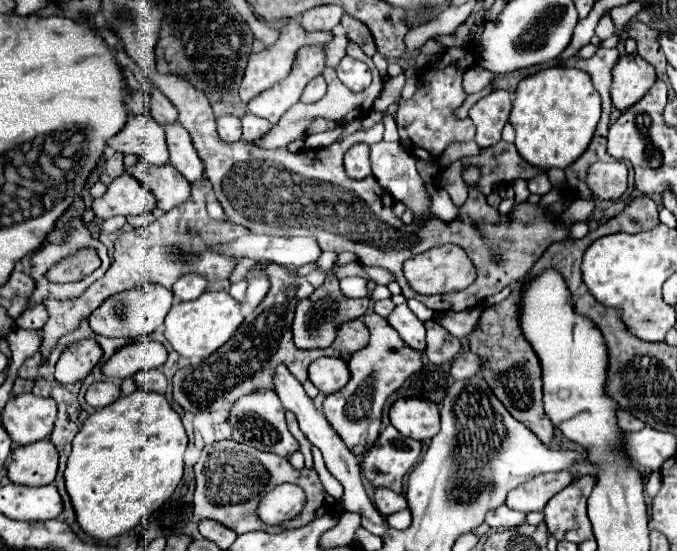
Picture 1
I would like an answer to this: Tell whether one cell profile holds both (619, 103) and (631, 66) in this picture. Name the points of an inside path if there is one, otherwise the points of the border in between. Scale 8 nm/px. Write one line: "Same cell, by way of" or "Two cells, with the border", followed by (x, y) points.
Same cell, by way of (624, 85)

